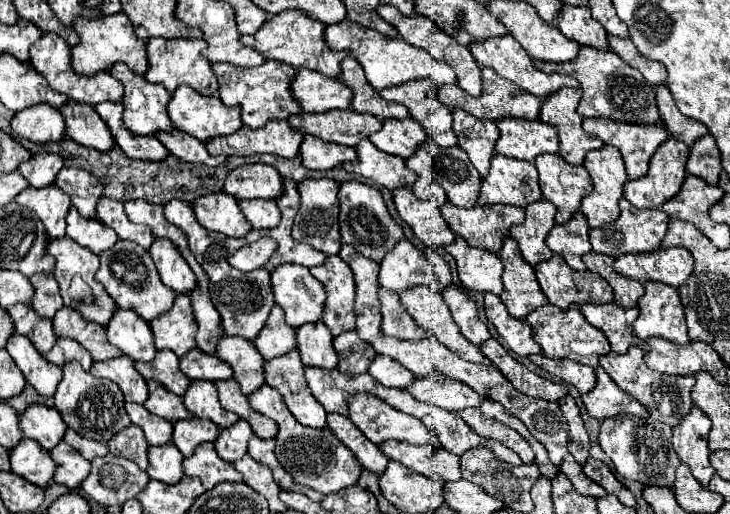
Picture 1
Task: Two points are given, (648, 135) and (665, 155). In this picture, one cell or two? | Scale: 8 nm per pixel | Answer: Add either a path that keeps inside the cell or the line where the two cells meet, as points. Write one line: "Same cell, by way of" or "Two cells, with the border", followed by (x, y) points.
Two cells, with the border (629, 179), (638, 179), (645, 176), (650, 160), (658, 146), (661, 146), (671, 137)

